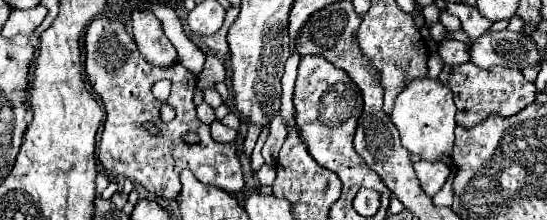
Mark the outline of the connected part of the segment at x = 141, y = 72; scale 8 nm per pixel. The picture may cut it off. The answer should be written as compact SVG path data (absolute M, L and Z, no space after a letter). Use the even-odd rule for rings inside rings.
M97 16L85 32L85 72L89 84L101 96L101 102L105 104L107 112L99 144L99 160L109 178L127 176L147 188L151 194L165 200L173 200L181 192L179 174L183 168L189 168L195 178L199 178L203 184L217 186L231 194L243 188L237 146L233 142L215 142L209 134L209 126L197 120L193 104L197 76L183 68L179 62L169 68L153 66L139 54L137 44L123 22L119 22L117 18ZM161 78L169 78L173 82L173 90L167 104L173 106L177 116L171 122L161 122L161 102L155 100L151 94L151 86ZM143 122L155 122L161 128L161 136L151 136L143 128ZM185 132L197 132L201 142L195 146L187 146L181 140Z

